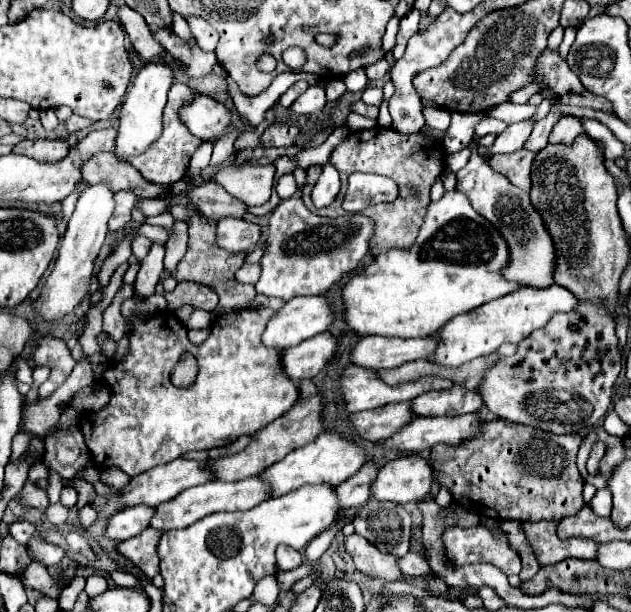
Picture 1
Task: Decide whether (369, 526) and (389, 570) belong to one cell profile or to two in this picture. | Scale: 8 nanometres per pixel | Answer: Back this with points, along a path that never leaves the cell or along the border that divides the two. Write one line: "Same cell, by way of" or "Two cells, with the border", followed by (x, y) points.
Two cells, with the border (356, 533), (367, 539), (381, 552), (394, 554), (399, 557)

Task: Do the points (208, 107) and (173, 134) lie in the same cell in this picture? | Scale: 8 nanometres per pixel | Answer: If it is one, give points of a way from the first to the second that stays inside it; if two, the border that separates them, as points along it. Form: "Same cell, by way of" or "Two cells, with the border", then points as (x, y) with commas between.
Two cells, with the border (195, 92), (192, 102), (180, 109), (180, 119), (183, 119), (191, 134), (202, 141)

